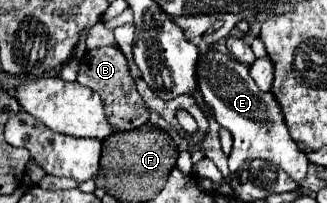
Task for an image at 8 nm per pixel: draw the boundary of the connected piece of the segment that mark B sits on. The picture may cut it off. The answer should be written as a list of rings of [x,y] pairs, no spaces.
[[[98,47],[98,49],[88,51],[84,55],[84,59],[80,61],[78,83],[82,83],[82,85],[94,89],[96,93],[100,93],[100,97],[104,101],[108,121],[112,123],[112,127],[116,127],[116,131],[132,131],[132,129],[142,127],[148,121],[150,111],[148,111],[144,99],[140,97],[140,93],[136,91],[136,83],[128,73],[126,57],[122,55],[120,49],[116,49],[116,47]]]

